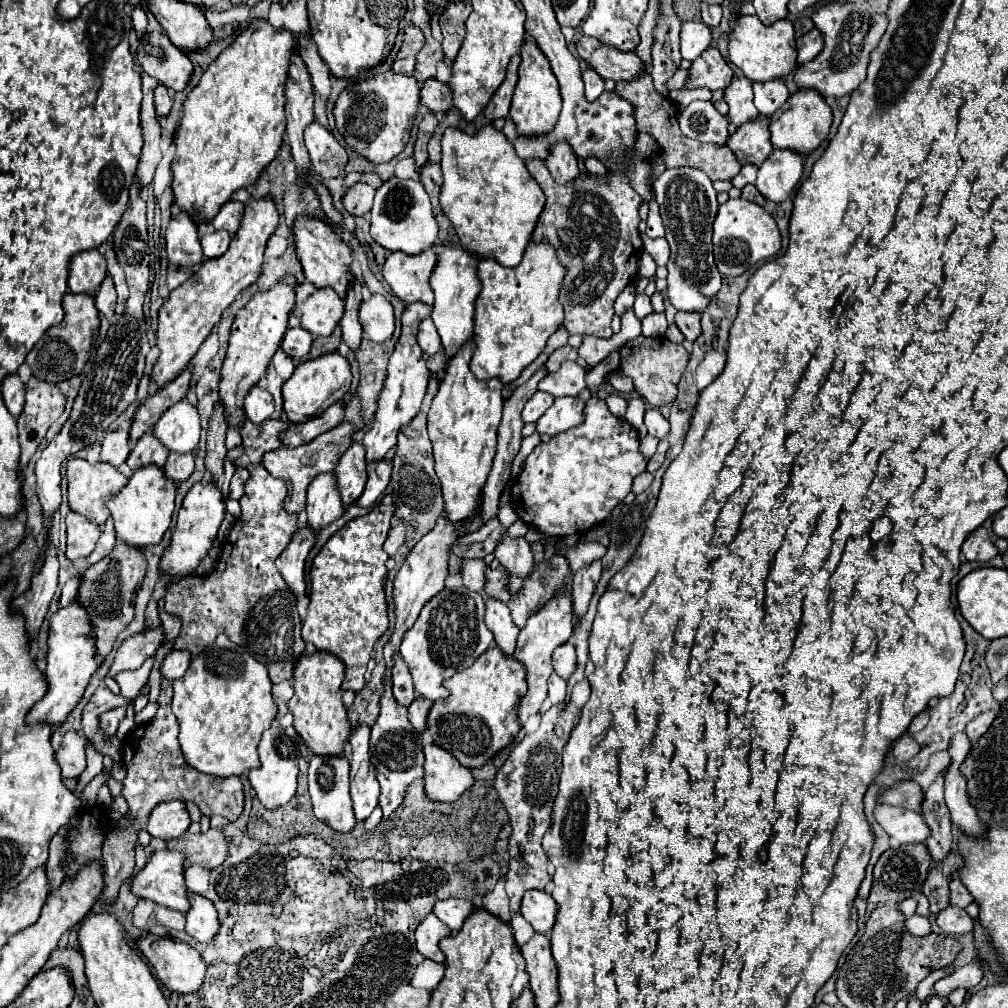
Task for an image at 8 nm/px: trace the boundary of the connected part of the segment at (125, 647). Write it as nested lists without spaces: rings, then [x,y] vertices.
[[[155,628],[155,630],[145,630],[141,634],[135,634],[131,638],[127,638],[115,656],[115,662],[109,670],[107,676],[115,678],[119,672],[123,670],[137,670],[147,658],[155,656],[157,648],[163,642],[163,628]]]

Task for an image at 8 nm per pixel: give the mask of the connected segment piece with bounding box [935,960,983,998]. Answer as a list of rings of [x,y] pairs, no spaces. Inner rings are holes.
[[[977,960],[977,962],[969,964],[969,966],[963,966],[961,970],[953,972],[951,976],[935,982],[935,994],[939,994],[939,996],[945,998],[955,988],[971,988],[971,986],[979,984],[981,978],[983,978],[983,972],[981,972],[979,960]]]

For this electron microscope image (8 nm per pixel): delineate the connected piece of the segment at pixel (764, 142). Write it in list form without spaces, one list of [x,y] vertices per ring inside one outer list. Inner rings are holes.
[[[759,116],[757,120],[743,124],[727,138],[727,146],[733,150],[739,164],[763,164],[763,160],[769,158],[769,152],[773,152],[773,144],[769,140],[769,120]]]

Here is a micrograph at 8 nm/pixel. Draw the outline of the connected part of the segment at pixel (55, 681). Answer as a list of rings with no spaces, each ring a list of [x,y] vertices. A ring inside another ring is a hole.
[[[77,598],[69,602],[69,606],[57,610],[51,616],[51,626],[49,626],[49,652],[47,652],[47,682],[49,690],[39,700],[29,716],[27,724],[35,722],[47,722],[47,724],[61,724],[69,716],[69,712],[79,704],[83,698],[83,692],[91,680],[91,674],[97,670],[95,664],[95,652],[93,648],[93,626],[89,624],[89,612],[77,604]]]

